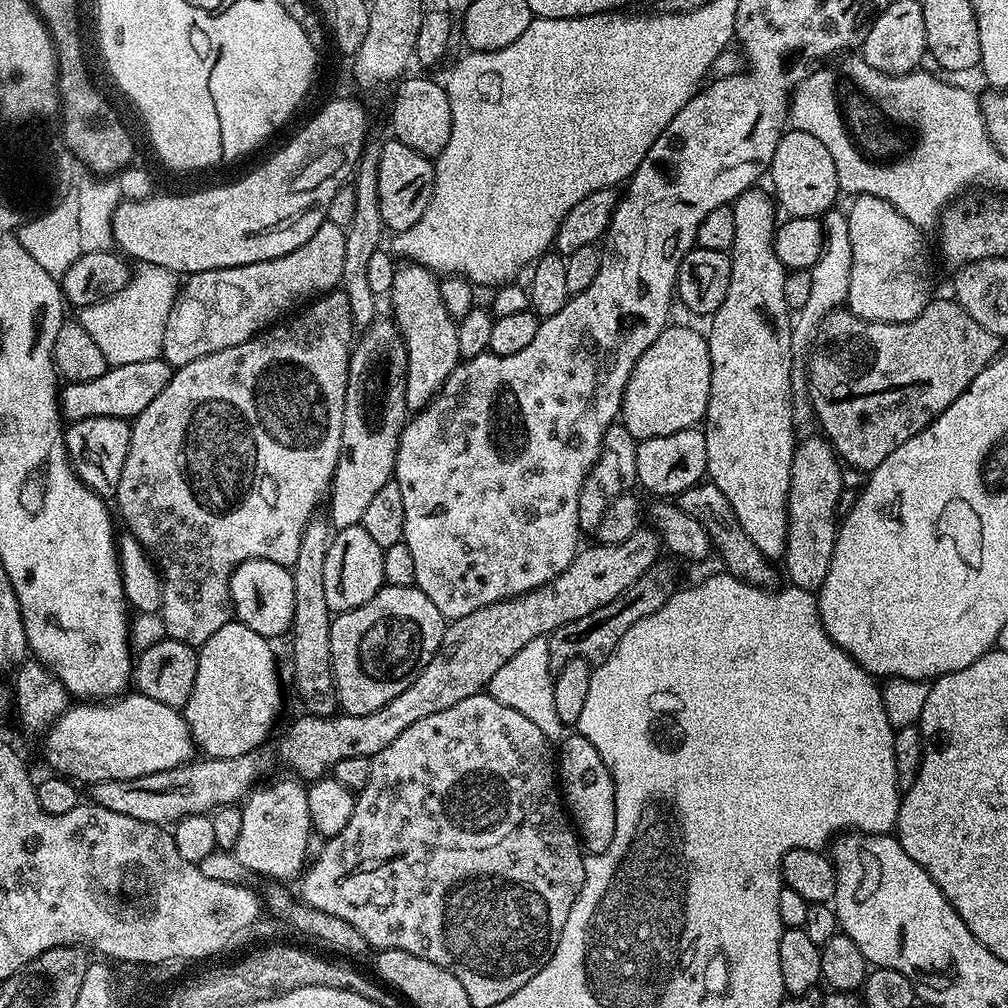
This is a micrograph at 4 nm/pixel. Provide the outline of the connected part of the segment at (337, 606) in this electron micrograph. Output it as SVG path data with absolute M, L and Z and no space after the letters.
M355 524L341 528L329 539L326 567L322 570L322 582L326 585L326 606L333 614L349 612L374 598L378 590L385 587L382 574L384 549L366 534L366 530Z

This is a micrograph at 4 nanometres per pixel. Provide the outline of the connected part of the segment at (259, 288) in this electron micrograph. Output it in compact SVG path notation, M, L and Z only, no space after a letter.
M325 222L298 250L290 250L282 258L191 273L177 291L170 318L166 318L162 359L178 369L206 354L230 350L251 336L259 336L293 310L339 289L345 255L344 229Z

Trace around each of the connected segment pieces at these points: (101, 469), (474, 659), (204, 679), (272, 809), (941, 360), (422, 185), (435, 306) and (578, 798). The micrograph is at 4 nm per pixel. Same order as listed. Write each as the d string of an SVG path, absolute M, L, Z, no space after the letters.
M95 416L73 420L67 425L64 445L76 476L90 490L105 498L115 497L122 466L126 466L126 450L130 450L132 426L128 420L113 416Z
M641 527L625 541L617 544L596 542L593 543L593 548L581 547L576 557L570 562L570 566L566 566L566 570L562 570L558 578L526 594L511 596L509 600L499 600L490 606L474 610L474 614L466 614L462 618L451 621L444 629L444 637L434 658L430 658L430 662L418 674L418 678L414 678L414 682L410 682L410 686L406 686L406 690L398 694L398 698L390 698L390 702L386 702L382 710L374 710L374 714L354 714L353 716L300 714L300 717L280 740L281 762L292 771L289 773L295 774L301 781L319 780L327 777L334 765L342 762L342 758L362 758L363 756L370 758L378 754L378 750L386 750L386 746L390 746L390 742L394 742L394 738L398 738L402 730L414 726L414 722L422 718L430 718L430 714L438 714L438 710L450 710L450 706L462 702L462 698L470 698L483 693L490 678L494 678L498 669L506 662L510 662L510 658L514 658L514 654L518 654L518 650L522 650L526 642L539 636L547 637L555 628L561 628L566 622L586 618L586 614L614 602L614 598L630 590L630 586L638 582L638 578L649 575L657 563L656 555L662 552L662 540L651 527L648 528Z
M229 622L201 644L198 658L198 674L194 674L194 690L184 703L182 715L188 723L193 743L205 757L214 759L238 758L247 752L255 752L260 743L272 732L276 715L280 712L280 676L276 673L276 656L272 653L273 641L262 634L254 634L250 626Z
M288 779L292 780L261 783L248 793L240 810L242 831L238 833L235 856L249 874L269 876L272 882L295 881L305 871L307 840L314 834L307 787L299 779Z
M933 298L929 300L922 310L922 314L918 314L918 318L914 318L910 322L887 324L881 320L863 320L847 310L833 310L816 327L816 335L812 337L811 345L806 352L808 355L808 364L806 363L808 399L811 411L813 413L816 411L816 416L820 419L821 426L824 427L823 435L828 443L836 449L837 457L847 467L849 464L850 467L857 468L861 474L867 474L878 466L882 466L882 462L886 462L886 458L890 458L890 454L894 454L894 450L898 450L898 446L902 446L902 442L910 442L910 438L914 438L914 434L926 430L926 426L930 426L930 422L937 420L942 414L942 410L946 410L946 406L950 406L950 402L957 400L970 386L970 382L974 382L974 378L978 378L978 374L982 374L982 370L986 370L988 365L1000 355L1002 351L1001 337L990 334L990 330L978 326L978 322L974 322L974 318L970 318L970 314L966 314L966 310L961 304L957 304L955 299L947 299Z
M388 138L380 144L378 158L378 206L382 206L382 218L389 233L405 232L426 214L426 206L434 190L436 170L427 156L410 150L402 141Z
M404 262L397 267L391 300L391 315L406 346L406 402L412 410L426 408L461 361L457 321L453 320L442 302L437 273L421 264Z
M568 734L558 744L558 787L566 811L579 835L583 851L602 854L614 842L614 782L598 750L579 734Z

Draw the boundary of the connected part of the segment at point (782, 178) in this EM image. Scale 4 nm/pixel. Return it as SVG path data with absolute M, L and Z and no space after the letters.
M795 130L785 131L778 146L774 150L774 158L770 169L774 200L781 209L788 211L789 217L815 216L823 217L833 207L836 192L841 191L838 174L834 170L834 158L830 158L830 150L814 134L806 134Z

